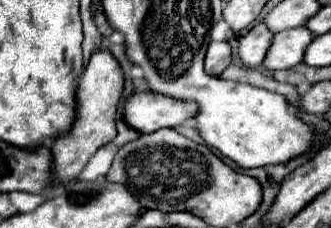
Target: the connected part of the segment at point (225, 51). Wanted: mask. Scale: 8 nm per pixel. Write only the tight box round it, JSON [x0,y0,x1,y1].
[205,41,231,77]

